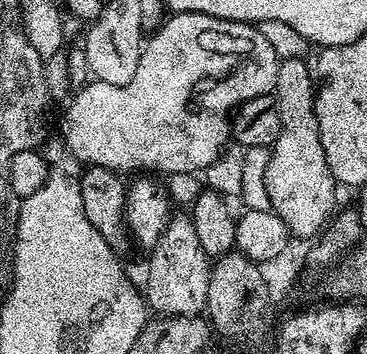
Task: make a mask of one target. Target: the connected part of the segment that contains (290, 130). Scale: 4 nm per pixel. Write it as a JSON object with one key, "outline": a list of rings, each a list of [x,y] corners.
{"outline":[[[306,58],[279,61],[272,97],[280,112],[282,131],[270,151],[270,159],[267,170],[261,176],[261,184],[268,194],[270,209],[276,216],[280,216],[280,220],[284,220],[295,239],[313,239],[321,234],[336,210],[336,183],[326,163],[314,111],[315,89],[316,78]]]}

